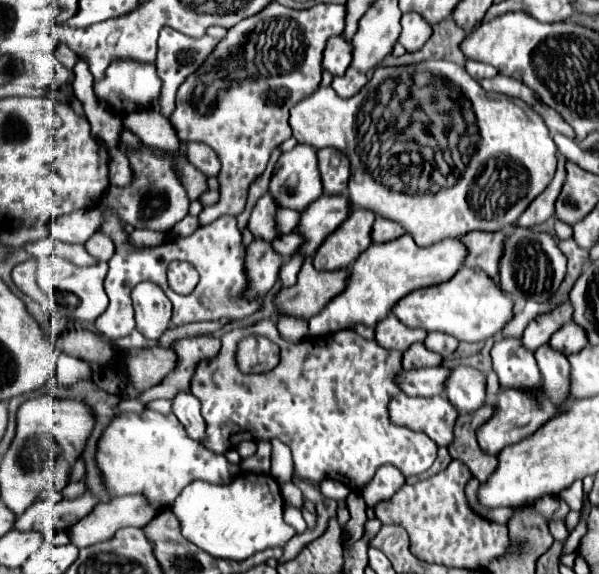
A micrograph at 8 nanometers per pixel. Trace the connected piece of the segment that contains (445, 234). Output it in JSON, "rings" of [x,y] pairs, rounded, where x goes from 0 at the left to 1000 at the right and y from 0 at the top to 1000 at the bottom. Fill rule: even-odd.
{"rings":[[[718,105],[718,129],[735,129],[758,150],[768,150],[798,209],[788,226],[778,226],[775,254],[748,254],[755,265],[755,286],[745,282],[751,300],[741,310],[728,307],[725,314],[718,307],[705,310],[698,303],[684,303],[674,289],[668,289],[668,275],[658,286],[661,265],[654,254],[661,251],[664,226],[638,202],[638,185],[631,181],[638,171],[628,171],[628,150],[621,153],[618,143],[588,171],[568,171],[554,153],[531,153],[531,160],[501,174],[484,192],[491,240],[501,251],[518,251],[531,261],[554,254],[578,268],[588,279],[588,307],[581,317],[584,355],[618,362],[631,376],[671,390],[701,429],[775,411],[791,401],[841,401],[868,380],[881,355],[905,338],[925,310],[932,275],[918,226],[905,202],[898,202],[898,195],[891,195],[881,181],[871,181],[868,188],[851,178],[855,171],[848,167],[811,160],[771,115],[758,108]],[[798,240],[798,251],[781,247]],[[701,310],[711,314],[711,321],[701,321]]]}

